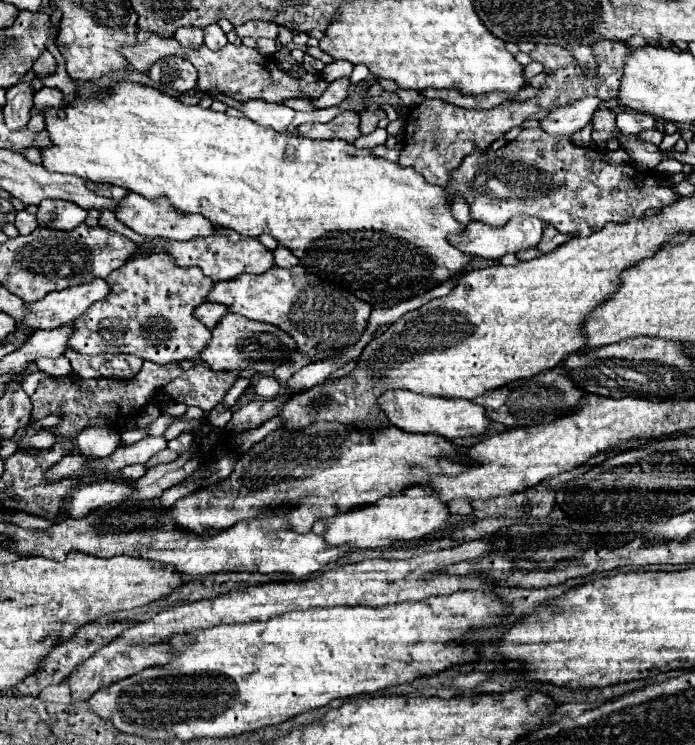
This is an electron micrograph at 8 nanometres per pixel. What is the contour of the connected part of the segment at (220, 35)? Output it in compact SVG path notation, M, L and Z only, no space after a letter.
M208 25L208 29L204 29L204 45L210 49L220 49L228 43L226 33L218 27L218 25Z

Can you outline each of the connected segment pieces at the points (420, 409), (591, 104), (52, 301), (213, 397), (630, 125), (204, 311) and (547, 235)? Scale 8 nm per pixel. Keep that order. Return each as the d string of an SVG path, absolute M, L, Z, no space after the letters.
M394 389L394 391L384 391L378 397L378 405L392 425L396 425L408 433L436 433L450 441L466 439L466 437L480 437L480 435L488 433L488 419L484 415L484 407L480 407L468 399L428 397L428 395L412 393L406 389Z
M582 97L570 105L564 105L564 107L558 107L558 109L552 109L542 121L540 121L540 127L554 135L554 137L560 137L560 135L572 135L576 131L580 131L584 125L590 123L592 119L592 113L598 109L600 105L600 99L598 97Z
M94 279L90 283L84 285L76 285L72 289L64 289L64 291L54 291L48 293L48 297L36 301L36 303L28 303L28 313L24 317L22 323L16 323L14 333L10 333L2 343L18 343L26 337L26 331L38 331L38 329L56 329L62 325L68 325L72 319L76 319L80 313L84 313L94 301L100 301L108 295L108 283L104 279Z
M198 363L184 371L180 377L162 387L162 393L176 403L194 405L202 411L212 411L224 397L224 393L238 379L240 371L214 371L208 365Z
M620 111L616 115L616 125L624 135L638 135L644 129L654 129L656 119L652 115L638 113L638 111Z
M202 303L196 307L194 317L208 329L216 327L216 321L220 321L224 315L228 313L228 309L224 309L222 305L210 305L210 303Z
M548 225L548 227L544 229L544 233L542 233L542 239L540 239L538 249L540 249L542 253L550 253L550 251L554 251L558 245L562 245L562 243L568 241L568 239L570 239L568 235L562 235L562 233L556 231L552 225Z

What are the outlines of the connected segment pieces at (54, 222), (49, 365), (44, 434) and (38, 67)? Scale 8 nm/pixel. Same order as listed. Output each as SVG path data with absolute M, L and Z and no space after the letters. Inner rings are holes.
M46 199L38 205L38 223L52 229L64 229L70 231L84 223L88 211L78 207L72 201L60 201L60 199Z
M60 355L56 359L48 359L48 361L36 361L36 365L40 367L40 371L52 375L52 377L68 377L72 375L72 367L70 367L70 361Z
M42 429L36 435L32 435L32 439L30 439L30 445L38 451L40 449L50 449L54 443L56 443L56 435L52 435L50 429Z
M44 51L36 61L34 61L34 71L38 77L52 75L56 71L56 59L50 55L50 51Z

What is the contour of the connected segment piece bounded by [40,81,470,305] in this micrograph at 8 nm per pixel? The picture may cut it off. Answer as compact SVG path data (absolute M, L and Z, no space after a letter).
M118 81L112 87L104 89L108 93L106 99L98 97L88 97L80 99L76 97L74 101L62 105L64 115L58 115L58 107L44 107L42 115L46 119L46 131L52 141L50 147L42 149L42 165L48 171L56 173L72 173L82 179L94 181L94 183L110 183L110 185L122 185L128 191L134 191L146 199L158 199L158 197L168 197L172 205L182 211L182 213L200 213L206 219L212 221L214 227L228 227L238 231L240 235L246 237L258 237L262 233L270 233L282 247L290 249L302 265L312 273L318 275L330 283L336 283L342 289L348 289L356 297L368 301L370 305L376 305L386 299L410 299L414 295L422 295L434 287L438 287L442 281L452 279L454 275L462 273L464 265L470 261L468 255L460 253L454 245L448 243L446 235L462 233L464 227L452 217L452 203L446 199L446 193L438 185L428 185L424 177L420 177L414 169L400 169L400 165L392 161L384 161L372 155L370 149L358 149L346 141L340 139L310 139L302 137L296 133L276 133L274 129L260 127L254 121L236 119L230 117L228 113L216 113L212 109L202 109L200 105L184 105L176 97L170 97L154 87L146 87L140 83L130 83L130 81Z

